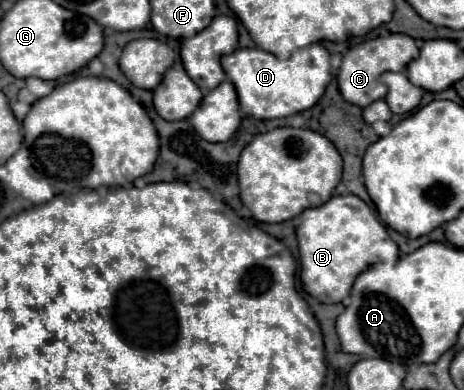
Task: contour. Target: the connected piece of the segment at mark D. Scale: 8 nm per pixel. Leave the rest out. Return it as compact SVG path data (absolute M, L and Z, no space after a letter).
M321 45L295 51L289 59L277 59L263 49L237 49L221 57L221 65L235 85L241 111L255 119L289 117L313 107L331 81L329 53Z

